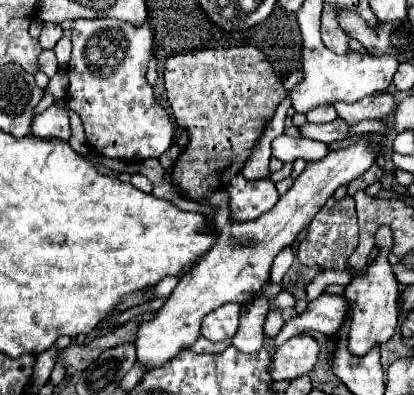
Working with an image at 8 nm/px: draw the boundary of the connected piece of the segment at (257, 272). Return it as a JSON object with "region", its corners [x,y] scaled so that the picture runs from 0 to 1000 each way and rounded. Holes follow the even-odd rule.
{"region":[[[867,349],[833,375],[804,375],[785,400],[766,410],[742,410],[737,430],[713,451],[708,471],[674,501],[674,511],[645,542],[611,562],[553,567],[548,524],[524,524],[514,552],[529,572],[529,608],[486,653],[486,663],[437,704],[408,759],[374,805],[345,815],[331,841],[331,911],[350,916],[355,932],[394,927],[403,911],[423,906],[442,881],[466,871],[486,851],[486,810],[495,795],[548,765],[606,765],[626,734],[645,719],[655,694],[659,653],[693,623],[713,613],[722,587],[751,567],[751,552],[785,522],[819,471],[838,471],[848,456],[867,451],[906,410],[911,390],[896,380],[896,349]],[[548,613],[587,613],[587,623],[548,623]]]}

